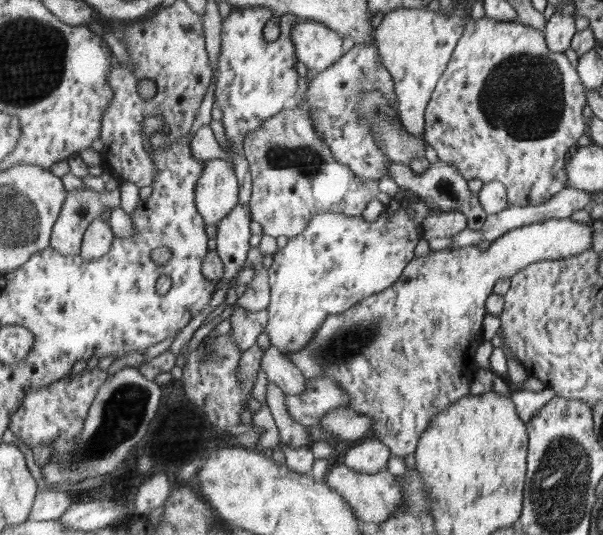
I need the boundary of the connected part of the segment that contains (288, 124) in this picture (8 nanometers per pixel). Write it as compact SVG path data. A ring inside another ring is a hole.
M291 107L263 122L243 140L243 154L250 164L251 220L262 226L263 234L287 236L304 232L318 212L331 211L358 216L366 204L376 198L378 181L364 180L335 158L319 137L311 114L302 107Z

